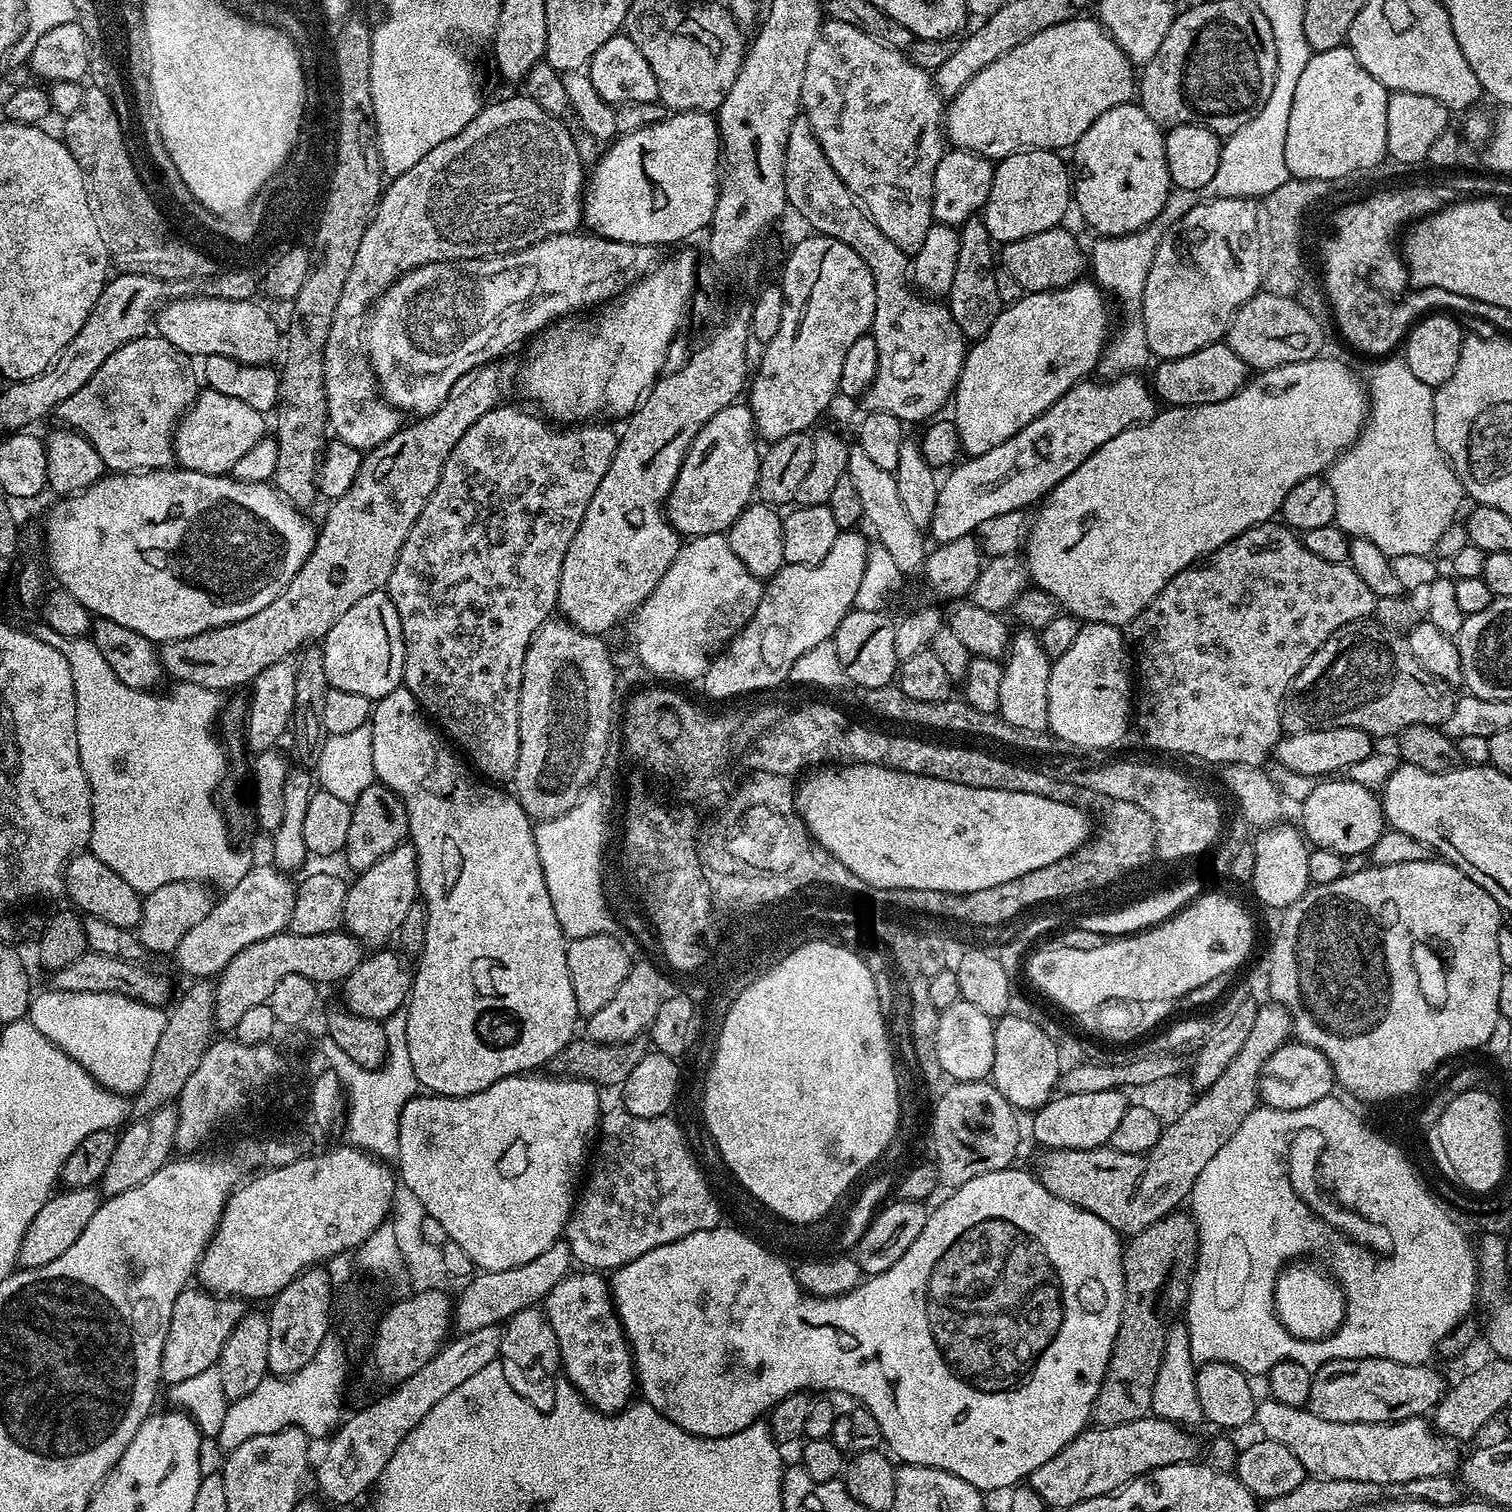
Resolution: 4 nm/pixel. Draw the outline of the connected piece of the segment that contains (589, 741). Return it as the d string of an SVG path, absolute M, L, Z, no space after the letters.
M550 618L534 634L528 643L526 658L522 662L522 686L520 687L520 749L518 750L518 766L514 777L514 795L519 804L524 807L524 813L533 821L553 820L570 806L578 802L580 795L589 787L588 784L604 768L604 759L608 756L608 743L612 740L612 711L616 708L616 668L612 665L612 652L604 645L605 641L598 636L578 630L576 625L568 623L563 618Z

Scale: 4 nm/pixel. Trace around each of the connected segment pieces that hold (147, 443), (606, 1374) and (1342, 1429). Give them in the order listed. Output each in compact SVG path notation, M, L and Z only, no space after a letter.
M145 334L126 342L126 346L118 346L106 362L98 370L94 370L94 378L82 386L82 390L70 394L66 402L56 407L55 419L67 426L79 436L84 436L98 450L105 469L114 472L153 472L159 468L171 468L174 464L172 451L172 435L176 425L184 417L189 406L196 401L198 372L192 369L193 357L188 356L178 346L170 346L166 338L159 334Z
M596 1270L569 1272L542 1301L542 1311L554 1326L567 1383L576 1388L592 1408L607 1413L620 1412L633 1399L636 1370L628 1336L616 1316L609 1281L600 1276L603 1275Z
M1271 1398L1261 1399L1256 1405L1255 1427L1260 1427L1259 1435L1266 1440L1282 1442L1298 1462L1302 1462L1309 1477L1321 1480L1349 1480L1350 1482L1370 1482L1371 1484L1401 1484L1414 1478L1447 1476L1458 1468L1458 1457L1451 1443L1436 1431L1427 1419L1415 1416L1393 1424L1371 1424L1370 1422L1326 1422L1307 1407L1295 1408Z

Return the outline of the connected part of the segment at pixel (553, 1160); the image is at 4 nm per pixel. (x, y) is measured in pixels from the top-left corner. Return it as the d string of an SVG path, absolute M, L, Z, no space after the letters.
M521 1074L507 1076L494 1082L486 1090L475 1092L469 1096L437 1096L435 1094L417 1094L406 1102L401 1112L400 1129L398 1130L398 1176L406 1187L412 1191L412 1196L424 1207L423 1211L429 1216L438 1218L446 1230L448 1239L458 1242L462 1246L464 1256L477 1264L477 1269L486 1272L510 1270L514 1266L522 1266L538 1254L550 1250L550 1246L557 1243L564 1236L564 1227L572 1216L572 1206L578 1195L578 1181L581 1179L580 1167L584 1164L584 1155L589 1155L588 1139L595 1137L602 1115L600 1096L597 1085L588 1080L575 1078L549 1078L544 1074Z

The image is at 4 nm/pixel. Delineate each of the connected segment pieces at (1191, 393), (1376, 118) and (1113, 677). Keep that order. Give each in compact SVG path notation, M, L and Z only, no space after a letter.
M1217 342L1202 350L1194 350L1194 354L1186 354L1182 358L1161 360L1155 366L1156 373L1150 376L1150 384L1155 395L1168 406L1222 402L1244 387L1250 379L1248 365L1238 358L1238 354L1234 354L1234 350L1230 350L1227 342Z
M1341 46L1313 52L1310 62L1306 62L1306 70L1302 70L1298 78L1294 102L1290 105L1290 126L1286 126L1286 170L1289 177L1337 182L1359 168L1372 168L1386 160L1386 106L1389 95L1378 78L1366 74L1351 48Z
M1083 623L1069 650L1053 661L1047 683L1047 716L1049 731L1059 740L1070 742L1080 750L1093 744L1122 742L1134 712L1134 670L1127 639L1117 625Z

